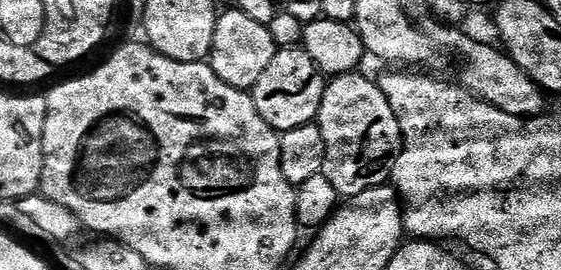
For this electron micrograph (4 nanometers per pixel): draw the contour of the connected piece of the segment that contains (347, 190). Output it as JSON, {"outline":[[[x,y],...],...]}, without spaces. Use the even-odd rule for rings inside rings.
{"outline":[[[362,71],[329,78],[324,91],[324,99],[320,103],[316,124],[324,135],[324,147],[326,148],[322,173],[328,179],[328,183],[336,187],[339,198],[355,197],[372,187],[387,184],[391,180],[394,160],[397,159],[402,149],[402,132],[400,123],[392,111],[392,103],[388,103],[381,84],[377,80],[369,81]]]}

